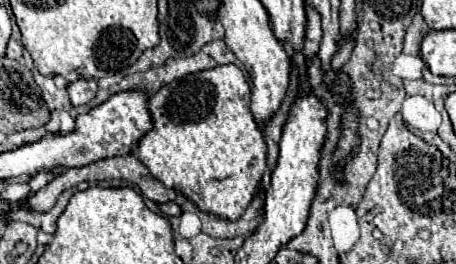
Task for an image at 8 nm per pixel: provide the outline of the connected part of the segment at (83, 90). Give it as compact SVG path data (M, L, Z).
M78 79L68 85L68 95L70 95L72 105L86 105L90 99L94 99L96 91L98 91L98 85L86 79Z

